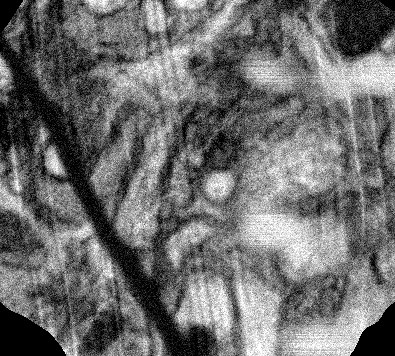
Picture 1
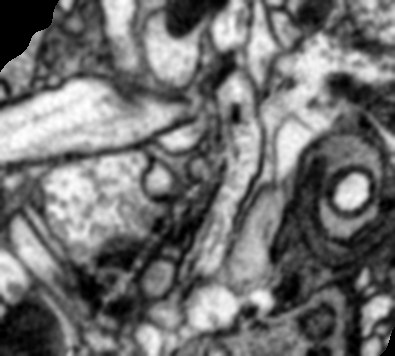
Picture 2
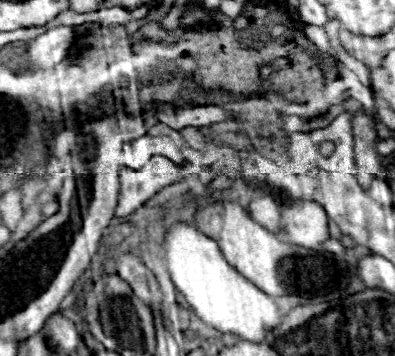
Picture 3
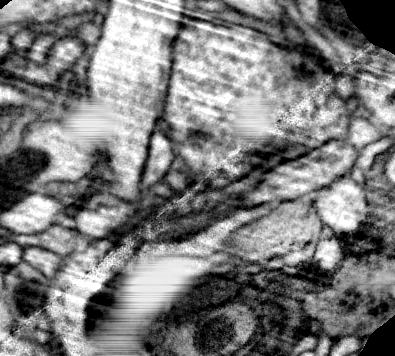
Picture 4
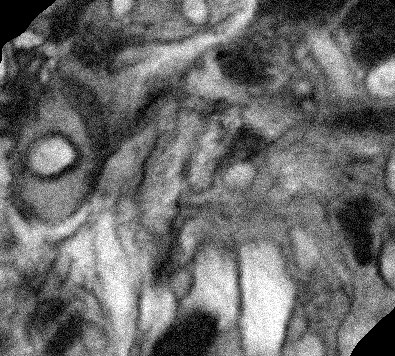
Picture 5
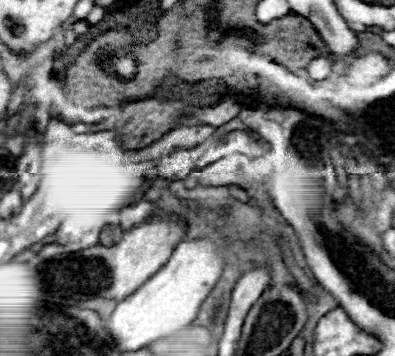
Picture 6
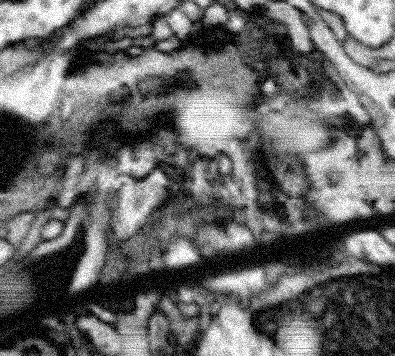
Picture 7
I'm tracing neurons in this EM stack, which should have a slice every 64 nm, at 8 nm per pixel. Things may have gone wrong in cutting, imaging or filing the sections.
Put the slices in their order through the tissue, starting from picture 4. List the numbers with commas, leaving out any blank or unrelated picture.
4, 2, 1, 5, 6, 3, 7

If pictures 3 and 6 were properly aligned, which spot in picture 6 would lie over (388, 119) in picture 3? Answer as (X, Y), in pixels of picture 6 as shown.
(6, 119)

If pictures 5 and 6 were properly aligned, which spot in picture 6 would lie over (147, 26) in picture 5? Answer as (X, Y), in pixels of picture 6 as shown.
(275, 38)

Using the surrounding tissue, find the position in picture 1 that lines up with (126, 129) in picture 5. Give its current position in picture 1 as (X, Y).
(102, 148)

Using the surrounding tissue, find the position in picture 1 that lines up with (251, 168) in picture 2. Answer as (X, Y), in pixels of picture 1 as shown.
(124, 201)

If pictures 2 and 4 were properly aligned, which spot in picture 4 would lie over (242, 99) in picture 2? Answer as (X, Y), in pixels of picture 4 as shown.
(118, 223)

